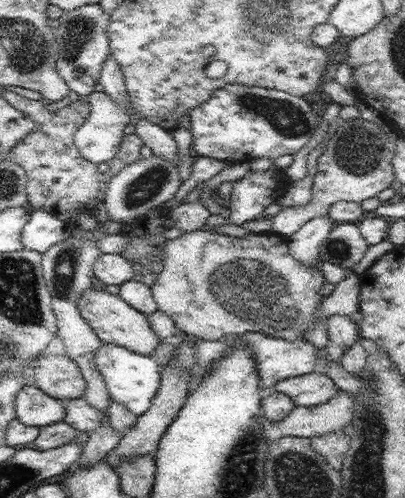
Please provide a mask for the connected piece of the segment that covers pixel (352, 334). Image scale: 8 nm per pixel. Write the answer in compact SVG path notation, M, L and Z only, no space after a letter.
M333 314L327 318L329 343L321 351L327 361L340 362L349 346L360 336L359 326L349 315Z

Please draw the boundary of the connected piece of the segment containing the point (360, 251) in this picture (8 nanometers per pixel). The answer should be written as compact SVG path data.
M337 222L320 245L319 260L353 269L364 258L368 247L357 223Z

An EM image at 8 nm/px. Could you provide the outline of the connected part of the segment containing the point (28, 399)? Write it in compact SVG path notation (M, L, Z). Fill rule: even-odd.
M24 385L15 398L16 419L26 426L44 427L65 421L64 401L42 392L37 385Z

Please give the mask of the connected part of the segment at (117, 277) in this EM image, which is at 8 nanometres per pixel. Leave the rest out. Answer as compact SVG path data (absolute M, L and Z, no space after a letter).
M102 253L93 264L93 274L95 280L104 285L122 286L134 278L130 261L126 260L121 254Z

